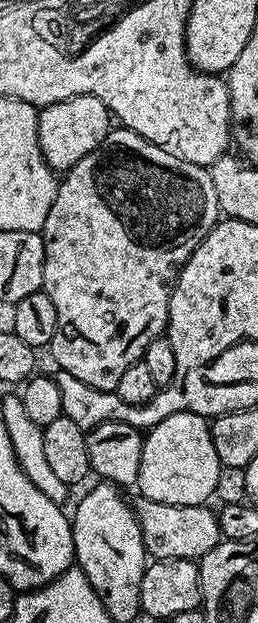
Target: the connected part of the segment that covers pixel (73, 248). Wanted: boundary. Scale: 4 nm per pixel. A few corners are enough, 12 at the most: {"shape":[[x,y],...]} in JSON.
{"shape":[[122,126],[41,233],[49,353],[113,392],[221,213]]}

